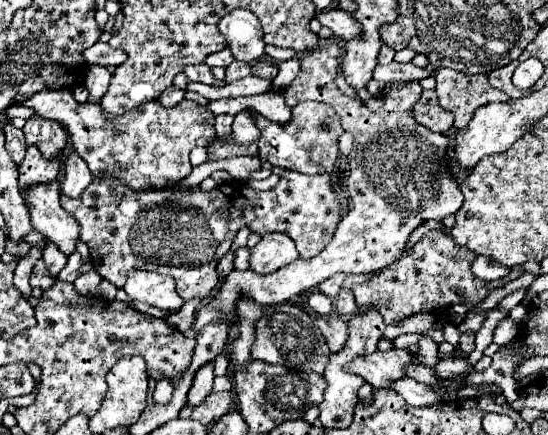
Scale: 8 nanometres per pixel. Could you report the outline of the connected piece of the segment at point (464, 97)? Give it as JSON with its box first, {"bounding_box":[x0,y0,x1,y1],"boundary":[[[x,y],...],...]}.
{"bounding_box":[437,68,509,128],"boundary":[[[449,68],[437,70],[437,96],[439,106],[455,116],[455,128],[465,128],[479,106],[491,102],[509,102],[505,92],[493,88],[487,74],[463,74]]]}

